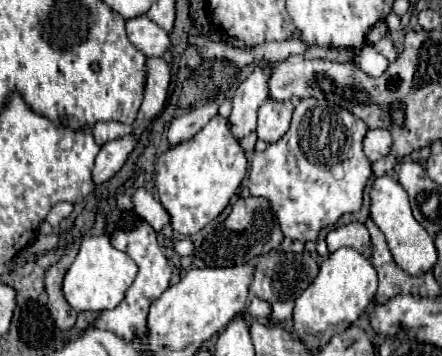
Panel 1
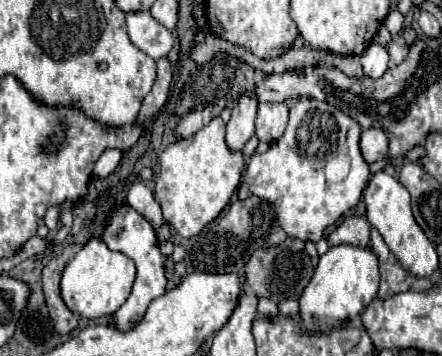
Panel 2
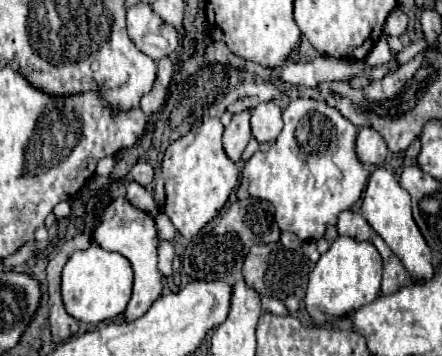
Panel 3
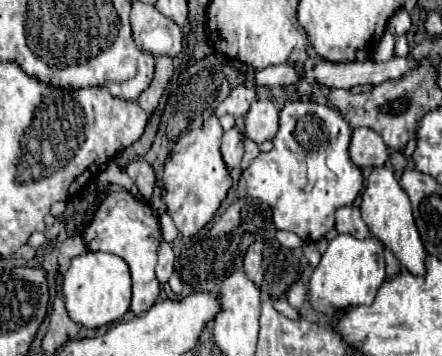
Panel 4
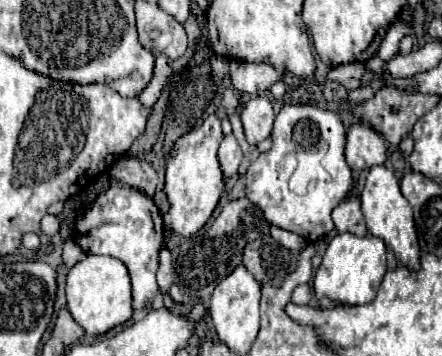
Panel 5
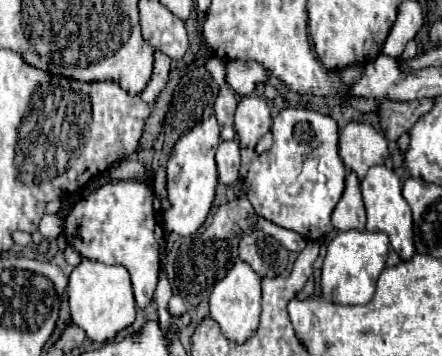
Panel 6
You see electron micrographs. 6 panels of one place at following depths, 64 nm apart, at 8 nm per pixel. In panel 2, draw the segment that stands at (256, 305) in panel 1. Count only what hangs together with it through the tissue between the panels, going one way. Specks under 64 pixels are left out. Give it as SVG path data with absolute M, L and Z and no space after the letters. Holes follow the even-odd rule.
M258 298L258 314L264 316L278 316L278 304L268 298Z

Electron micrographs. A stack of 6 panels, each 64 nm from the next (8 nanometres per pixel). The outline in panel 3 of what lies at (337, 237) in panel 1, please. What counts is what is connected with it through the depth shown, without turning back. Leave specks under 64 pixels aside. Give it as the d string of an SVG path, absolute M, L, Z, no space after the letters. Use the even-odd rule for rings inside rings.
M352 210L340 212L336 228L338 228L340 236L352 236L354 240L370 240L372 238L372 228L362 218L360 212L352 212Z

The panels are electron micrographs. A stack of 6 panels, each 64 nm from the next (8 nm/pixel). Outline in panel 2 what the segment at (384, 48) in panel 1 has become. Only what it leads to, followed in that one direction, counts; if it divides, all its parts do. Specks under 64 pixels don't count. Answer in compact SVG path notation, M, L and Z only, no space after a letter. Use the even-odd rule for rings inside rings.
M392 42L390 46L388 46L388 52L390 52L390 60L392 60L392 64L402 64L406 58L408 58L408 54L410 54L410 46L400 46L400 44L396 44L396 42Z

